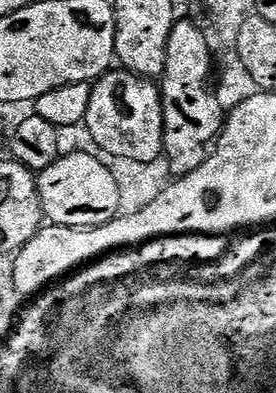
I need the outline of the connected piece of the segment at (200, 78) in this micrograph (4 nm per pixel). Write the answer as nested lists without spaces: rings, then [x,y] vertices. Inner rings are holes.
[[[178,19],[171,30],[171,38],[167,38],[167,66],[165,67],[165,73],[159,78],[162,98],[161,105],[165,111],[165,151],[163,153],[163,160],[164,163],[169,163],[170,170],[174,172],[172,175],[177,178],[191,174],[195,170],[199,170],[199,166],[203,166],[203,162],[207,159],[209,153],[213,151],[217,142],[217,137],[220,136],[222,127],[227,119],[226,109],[219,106],[216,95],[211,91],[211,80],[209,84],[209,71],[213,68],[213,52],[209,49],[209,44],[211,45],[211,40],[207,35],[206,29],[204,32],[199,25],[192,24],[189,20]]]

